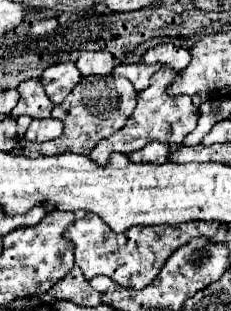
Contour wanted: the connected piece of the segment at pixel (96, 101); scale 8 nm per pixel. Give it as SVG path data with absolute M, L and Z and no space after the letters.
M87 76L81 78L77 88L67 96L65 104L53 108L51 116L63 122L63 134L57 140L43 142L43 144L29 144L33 148L33 156L55 156L55 154L85 154L89 156L91 150L97 146L99 140L109 138L113 132L123 128L133 114L137 104L137 92L127 78L115 76Z

